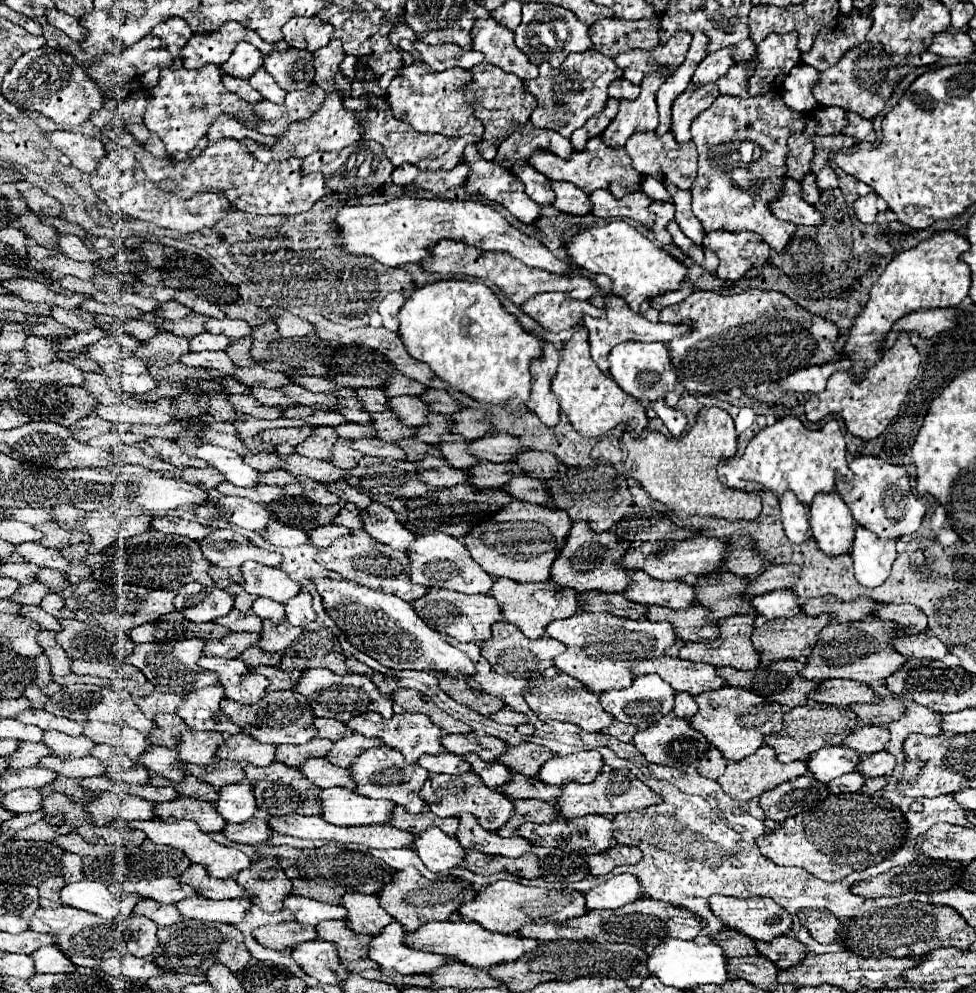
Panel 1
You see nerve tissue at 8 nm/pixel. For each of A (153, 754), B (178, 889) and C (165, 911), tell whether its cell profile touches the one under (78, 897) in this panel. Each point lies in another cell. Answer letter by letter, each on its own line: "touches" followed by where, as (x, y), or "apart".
A: apart
B: touches (123, 891)
C: touches (134, 906)

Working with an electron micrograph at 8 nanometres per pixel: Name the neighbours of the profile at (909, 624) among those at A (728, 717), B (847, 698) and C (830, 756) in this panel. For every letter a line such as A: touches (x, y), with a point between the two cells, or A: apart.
A: apart
B: apart
C: apart

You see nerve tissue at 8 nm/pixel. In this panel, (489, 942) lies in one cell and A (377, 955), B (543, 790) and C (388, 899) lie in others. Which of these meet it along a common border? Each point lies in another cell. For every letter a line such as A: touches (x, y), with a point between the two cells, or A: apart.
A: touches (425, 950)
B: apart
C: touches (433, 921)

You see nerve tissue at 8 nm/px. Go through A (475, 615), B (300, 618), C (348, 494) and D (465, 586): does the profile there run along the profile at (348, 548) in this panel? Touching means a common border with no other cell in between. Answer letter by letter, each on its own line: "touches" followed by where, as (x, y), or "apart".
A: touches (421, 597)
B: apart
C: apart
D: touches (410, 576)

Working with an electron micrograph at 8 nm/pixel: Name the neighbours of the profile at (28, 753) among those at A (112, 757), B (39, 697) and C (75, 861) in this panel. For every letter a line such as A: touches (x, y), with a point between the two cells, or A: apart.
A: apart
B: apart
C: apart

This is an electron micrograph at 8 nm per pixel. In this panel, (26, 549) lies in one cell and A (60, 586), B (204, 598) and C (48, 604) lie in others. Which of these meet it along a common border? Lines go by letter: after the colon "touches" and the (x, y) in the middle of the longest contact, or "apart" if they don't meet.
A: touches (54, 568)
B: apart
C: apart

